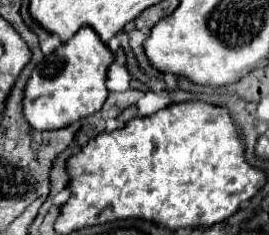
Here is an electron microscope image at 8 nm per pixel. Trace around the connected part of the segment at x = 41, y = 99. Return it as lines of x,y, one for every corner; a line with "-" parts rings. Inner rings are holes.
91,27
81,29
73,39
59,45
33,69
23,91
23,117
35,131
67,127
99,111
107,99
107,67
113,61
109,47

